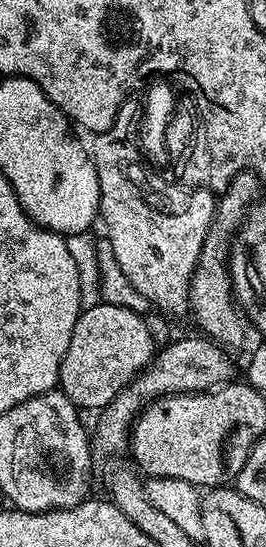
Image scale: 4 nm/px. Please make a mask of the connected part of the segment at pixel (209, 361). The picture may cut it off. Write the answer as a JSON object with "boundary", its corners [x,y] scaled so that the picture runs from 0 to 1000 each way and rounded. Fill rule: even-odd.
{"boundary":[[[767,612],[680,616],[650,623],[620,640],[579,651],[571,667],[515,684],[515,689],[402,744],[376,750],[365,786],[342,792],[342,821],[353,830],[410,835],[421,828],[455,828],[489,819],[492,786],[515,761],[538,753],[564,733],[598,726],[639,726],[647,718],[767,718],[872,698],[876,660],[857,644],[812,623],[789,623]]]}

